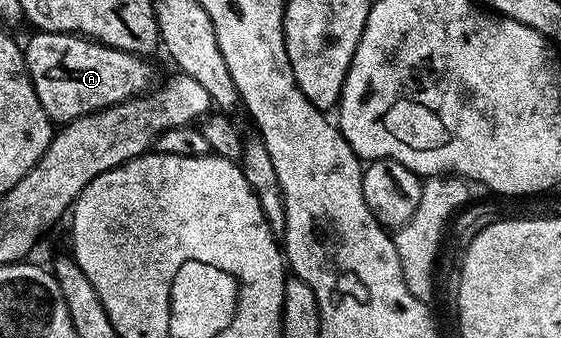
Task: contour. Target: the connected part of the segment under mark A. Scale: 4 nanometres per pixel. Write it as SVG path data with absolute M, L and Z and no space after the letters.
M43 33L33 34L30 42L25 42L26 70L32 79L32 87L36 91L36 99L40 99L40 107L55 123L65 123L72 119L80 119L89 113L98 113L101 109L112 107L116 103L124 103L129 97L140 97L155 84L154 69L145 56L137 53L125 53L110 45L102 45L77 33Z

